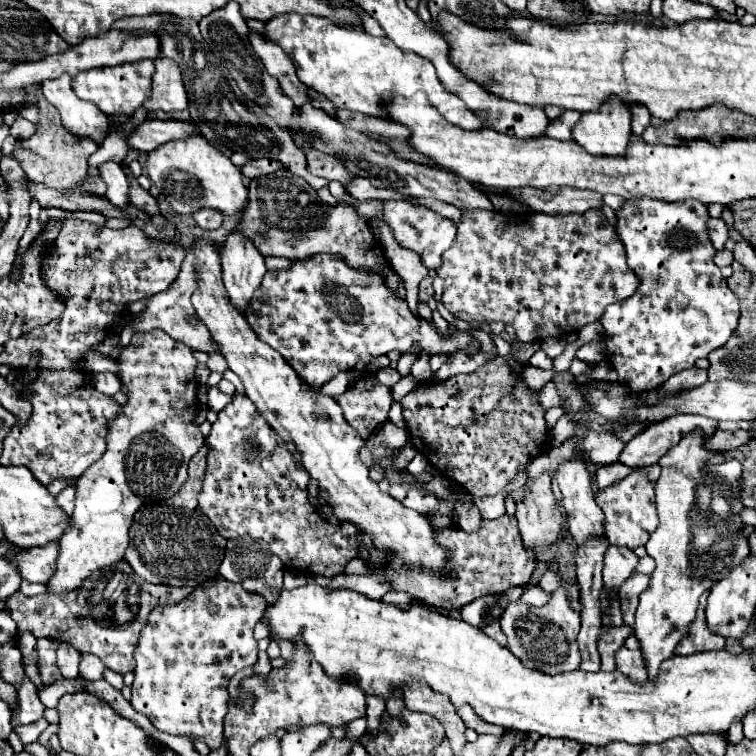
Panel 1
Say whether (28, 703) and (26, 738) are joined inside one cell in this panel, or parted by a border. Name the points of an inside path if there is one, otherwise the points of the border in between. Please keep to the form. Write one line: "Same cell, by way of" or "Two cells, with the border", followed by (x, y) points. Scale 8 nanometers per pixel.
Two cells, with the border (14, 728), (17, 728), (18, 726), (26, 726), (29, 724), (33, 724), (40, 718), (44, 717)

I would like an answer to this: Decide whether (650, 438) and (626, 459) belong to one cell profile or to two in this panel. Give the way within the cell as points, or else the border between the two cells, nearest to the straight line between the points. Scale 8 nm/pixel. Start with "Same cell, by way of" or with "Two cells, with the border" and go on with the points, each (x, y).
Same cell, by way of (629, 459)

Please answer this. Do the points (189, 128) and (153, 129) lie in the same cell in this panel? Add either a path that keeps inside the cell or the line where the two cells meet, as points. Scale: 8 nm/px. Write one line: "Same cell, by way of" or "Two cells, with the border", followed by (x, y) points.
Same cell, by way of (171, 128)

